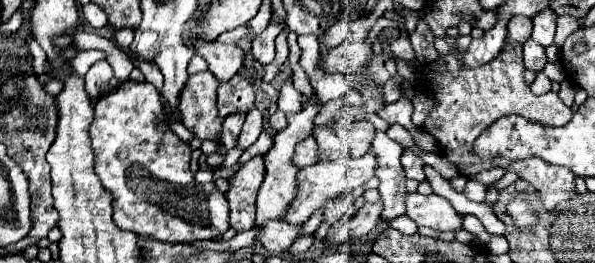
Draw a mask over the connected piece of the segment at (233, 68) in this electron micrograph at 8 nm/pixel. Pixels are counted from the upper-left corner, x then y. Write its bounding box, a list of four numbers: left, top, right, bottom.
[195,40,243,80]

